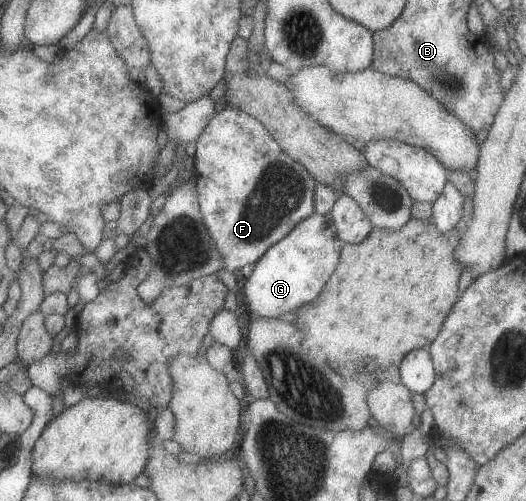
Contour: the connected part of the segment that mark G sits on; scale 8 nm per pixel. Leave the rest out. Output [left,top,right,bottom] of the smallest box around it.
[245,213,343,324]

